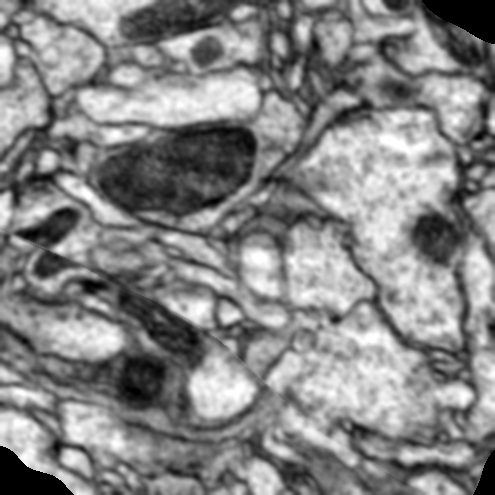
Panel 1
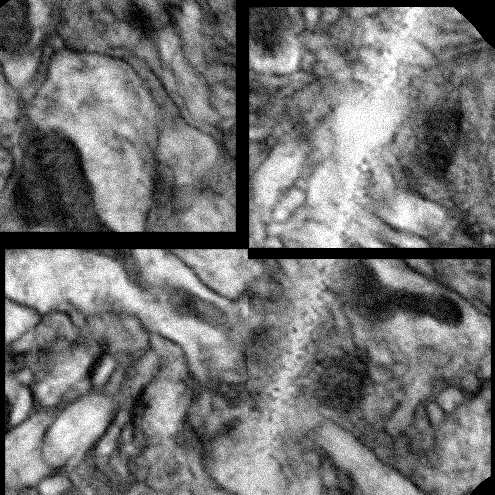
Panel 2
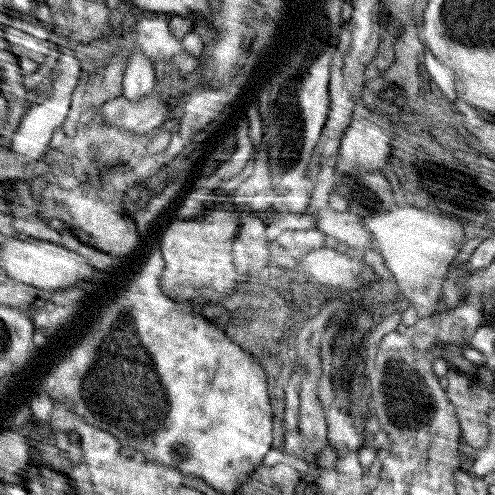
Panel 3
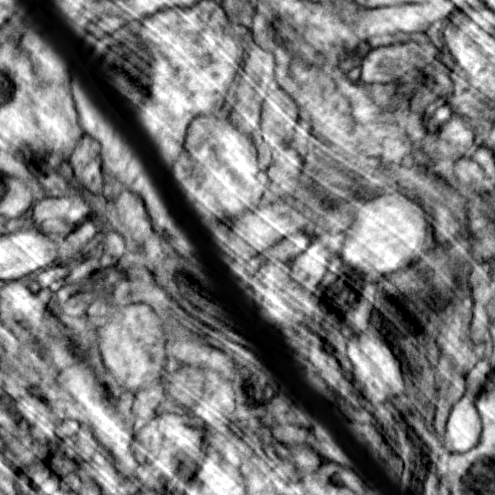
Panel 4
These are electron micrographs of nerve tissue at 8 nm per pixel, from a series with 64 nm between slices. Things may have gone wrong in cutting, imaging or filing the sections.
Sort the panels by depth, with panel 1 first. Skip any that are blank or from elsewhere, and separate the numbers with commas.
1, 4, 2, 3

